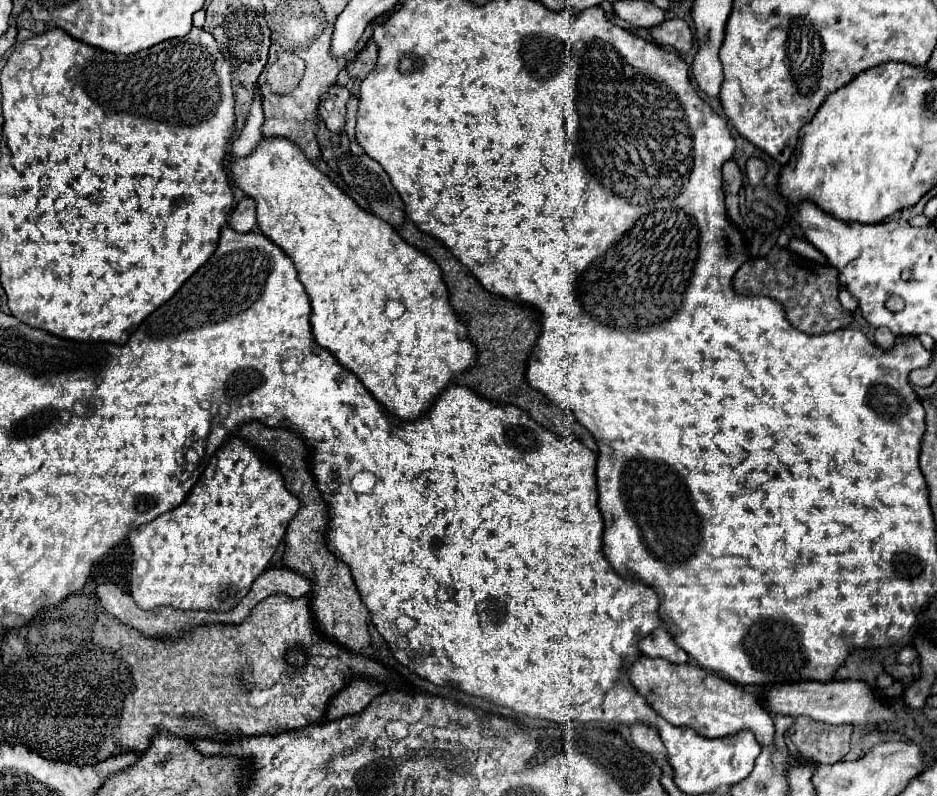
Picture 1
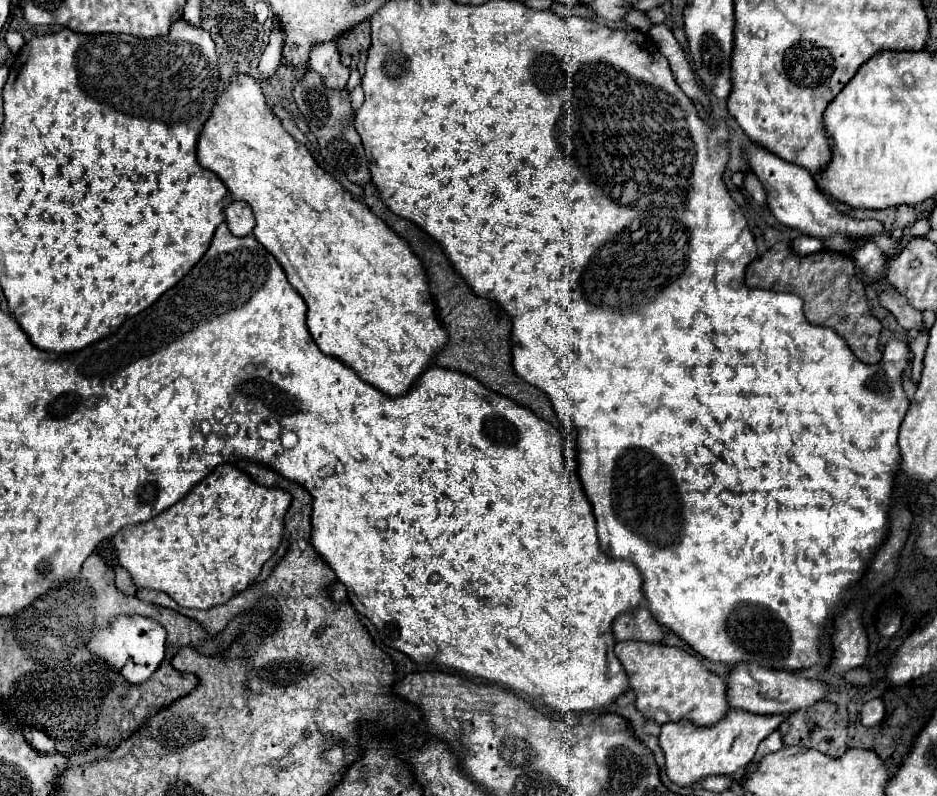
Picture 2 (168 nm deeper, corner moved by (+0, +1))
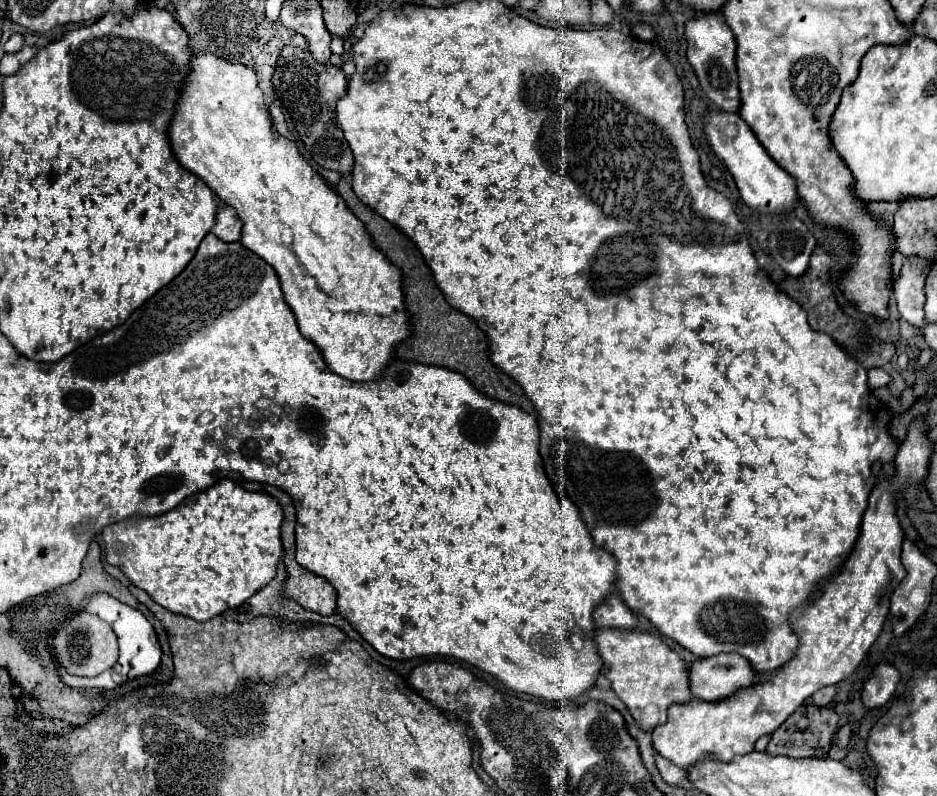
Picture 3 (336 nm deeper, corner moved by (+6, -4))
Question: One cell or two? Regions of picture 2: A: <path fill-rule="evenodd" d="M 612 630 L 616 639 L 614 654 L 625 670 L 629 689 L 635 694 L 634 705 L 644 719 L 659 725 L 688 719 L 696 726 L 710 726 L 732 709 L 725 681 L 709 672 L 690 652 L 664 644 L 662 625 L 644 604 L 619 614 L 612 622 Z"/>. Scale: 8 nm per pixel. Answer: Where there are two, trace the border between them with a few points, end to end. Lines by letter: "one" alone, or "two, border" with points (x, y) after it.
A: two, border (616, 641), (632, 638), (642, 641), (662, 642)

